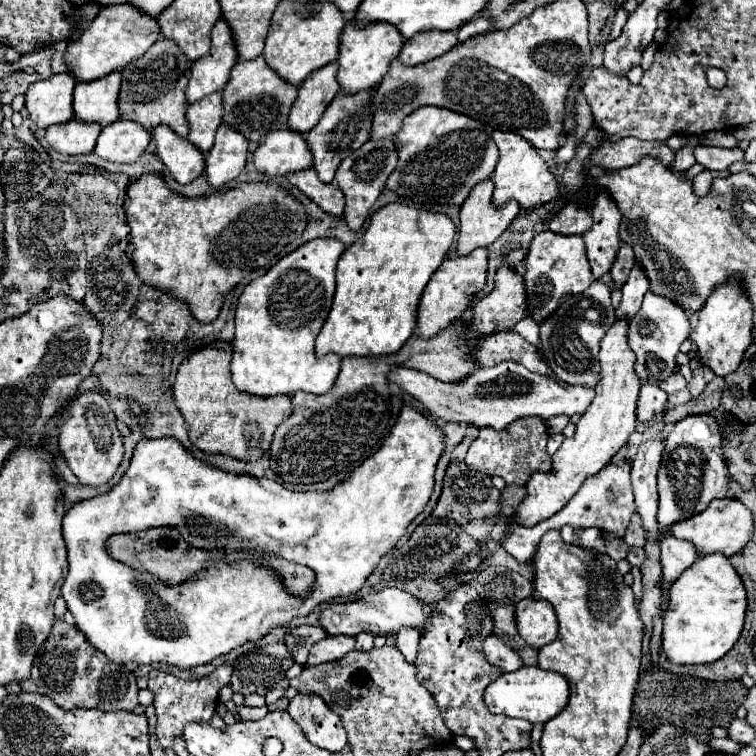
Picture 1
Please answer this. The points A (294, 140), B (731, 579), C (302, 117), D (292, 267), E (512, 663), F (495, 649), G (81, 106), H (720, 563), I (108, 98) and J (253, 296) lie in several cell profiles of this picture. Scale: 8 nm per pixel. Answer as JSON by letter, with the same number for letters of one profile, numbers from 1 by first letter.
{"A":1,"B":2,"C":3,"D":4,"E":5,"F":5,"G":6,"H":2,"I":6,"J":4}

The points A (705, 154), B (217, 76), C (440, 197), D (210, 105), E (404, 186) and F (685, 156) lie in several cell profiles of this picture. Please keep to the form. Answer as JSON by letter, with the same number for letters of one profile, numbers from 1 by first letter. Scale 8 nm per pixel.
{"A":1,"B":2,"C":3,"D":4,"E":3,"F":5}

